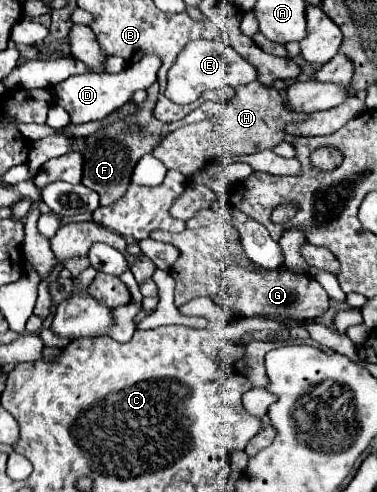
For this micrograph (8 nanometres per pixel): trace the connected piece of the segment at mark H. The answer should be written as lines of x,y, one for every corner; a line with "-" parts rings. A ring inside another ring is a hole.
252,81
248,85
236,87
232,101
224,103
222,113
218,113
216,117
200,123
190,123
172,131
160,143
160,149
154,149
154,155
168,169
180,171
182,175
190,177
192,173
202,169
202,165
212,163
216,155
230,153
230,151
234,155
240,155
240,153
254,153
254,151
276,147
280,141
284,141
284,125
288,121
302,121
302,119
306,119
306,115
298,115
284,109
276,89

